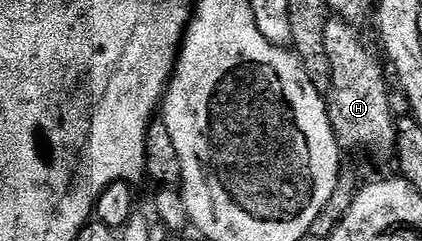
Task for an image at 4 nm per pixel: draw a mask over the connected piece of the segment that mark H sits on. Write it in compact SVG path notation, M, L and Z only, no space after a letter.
M340 18L330 19L327 26L327 58L331 58L333 79L333 89L327 93L329 121L342 149L392 157L397 146L397 126L385 85L386 69L357 32L360 31L354 25Z

